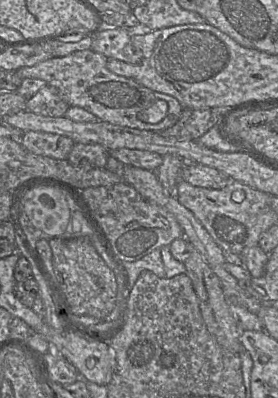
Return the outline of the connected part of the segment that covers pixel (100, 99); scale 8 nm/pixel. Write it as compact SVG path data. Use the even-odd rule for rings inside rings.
M87 49L71 53L64 57L52 57L30 67L21 67L16 70L16 73L22 79L36 78L44 80L46 84L53 87L57 91L59 96L66 101L69 106L81 107L94 114L101 121L153 132L162 132L174 126L179 121L184 109L176 98L167 94L154 92L131 78L120 76L111 72L107 68L107 62L108 58L105 55L91 49ZM157 100L163 100L168 104L168 112L166 117L157 124L149 124L141 121L138 118L138 114L149 108Z

